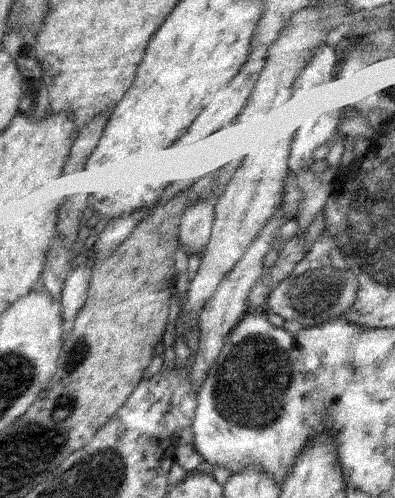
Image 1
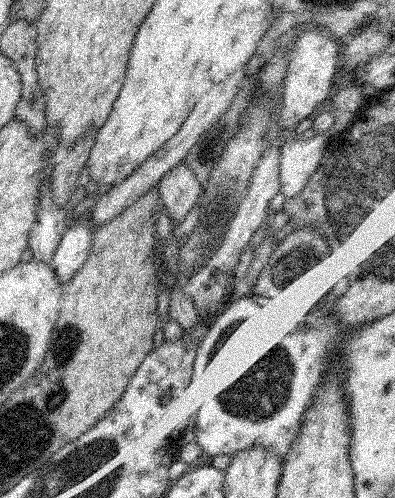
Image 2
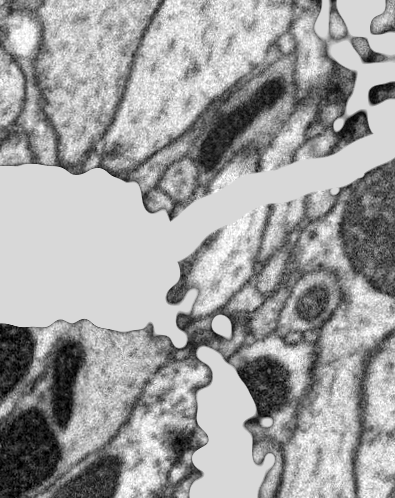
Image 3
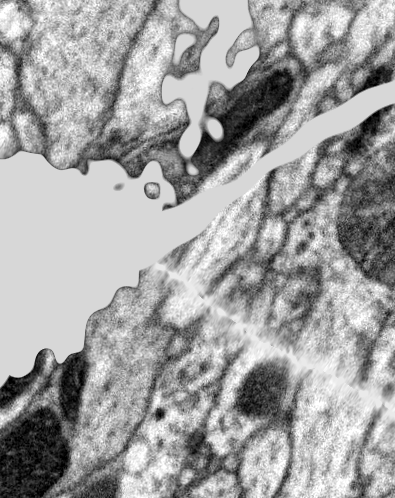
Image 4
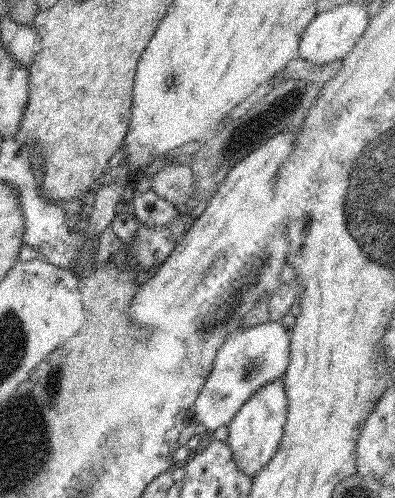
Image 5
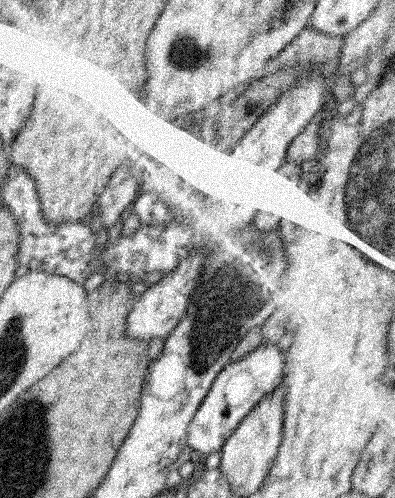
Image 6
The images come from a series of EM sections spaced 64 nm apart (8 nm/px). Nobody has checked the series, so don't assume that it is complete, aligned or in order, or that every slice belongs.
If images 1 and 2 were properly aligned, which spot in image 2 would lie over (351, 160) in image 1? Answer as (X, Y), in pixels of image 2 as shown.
(336, 136)

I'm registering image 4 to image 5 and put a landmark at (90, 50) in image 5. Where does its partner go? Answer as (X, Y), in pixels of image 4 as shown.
(81, 27)

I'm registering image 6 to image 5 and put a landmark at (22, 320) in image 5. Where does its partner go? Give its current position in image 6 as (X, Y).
(24, 334)

